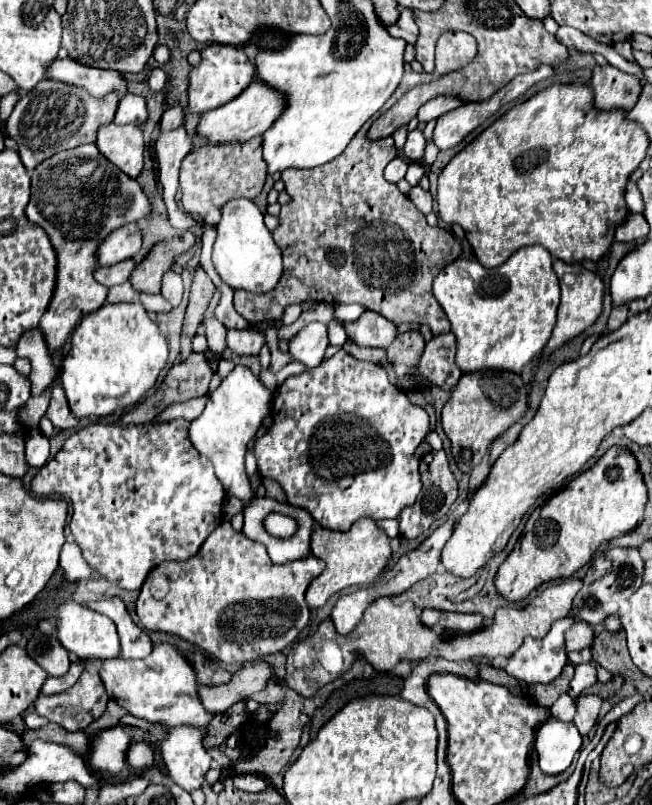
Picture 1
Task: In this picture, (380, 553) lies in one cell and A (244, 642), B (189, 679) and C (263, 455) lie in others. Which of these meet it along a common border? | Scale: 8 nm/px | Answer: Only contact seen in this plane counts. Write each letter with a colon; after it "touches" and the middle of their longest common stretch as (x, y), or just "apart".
A: touches (313, 579)
B: apart
C: touches (350, 526)

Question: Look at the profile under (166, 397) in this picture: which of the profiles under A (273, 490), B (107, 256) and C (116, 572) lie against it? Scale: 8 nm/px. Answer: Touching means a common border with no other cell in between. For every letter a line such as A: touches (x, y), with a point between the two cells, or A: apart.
A: apart
B: apart
C: touches (134, 423)

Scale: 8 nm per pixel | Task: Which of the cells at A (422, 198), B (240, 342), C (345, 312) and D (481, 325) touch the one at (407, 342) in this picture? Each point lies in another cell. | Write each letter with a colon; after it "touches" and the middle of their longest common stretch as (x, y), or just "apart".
A: apart
B: apart
C: apart
D: apart

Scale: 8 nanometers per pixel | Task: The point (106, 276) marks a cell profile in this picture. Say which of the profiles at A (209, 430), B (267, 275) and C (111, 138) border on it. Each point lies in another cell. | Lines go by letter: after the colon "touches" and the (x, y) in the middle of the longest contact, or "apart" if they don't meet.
A: apart
B: apart
C: apart

